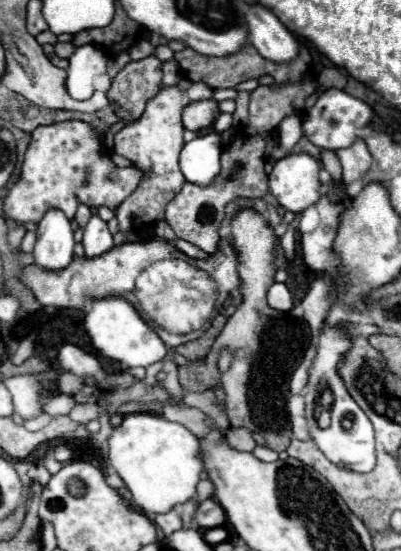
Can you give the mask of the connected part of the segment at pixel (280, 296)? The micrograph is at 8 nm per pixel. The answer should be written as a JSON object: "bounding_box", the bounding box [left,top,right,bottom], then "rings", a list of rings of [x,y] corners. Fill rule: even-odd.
{"bounding_box":[267,283,293,311],"rings":[[[273,283],[267,293],[267,303],[277,311],[289,311],[293,307],[293,299],[289,289],[283,283]]]}

